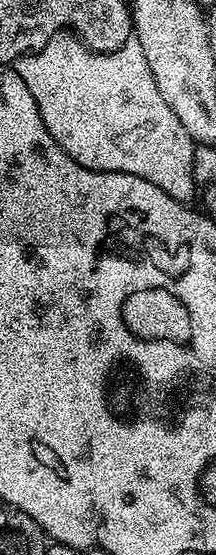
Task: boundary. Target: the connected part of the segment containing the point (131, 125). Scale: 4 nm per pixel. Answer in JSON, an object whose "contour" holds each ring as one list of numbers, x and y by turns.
{"contour":[[64,30,57,31,44,45,44,49,32,55,20,55,16,60,18,75,28,85,28,93,40,109,40,117,48,133,80,165,93,171,115,171,144,177,152,185,160,185,164,193,173,199,190,201,196,189,193,175,193,137,180,125,180,117,168,109,168,101,160,97,156,89,156,77,148,69,147,58,136,38,122,46,119,51,91,51,77,35]]}

